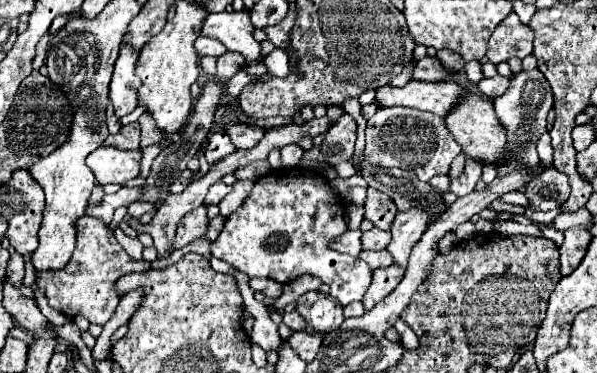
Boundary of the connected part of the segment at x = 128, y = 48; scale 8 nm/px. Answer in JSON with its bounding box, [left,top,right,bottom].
[109,42,141,116]

